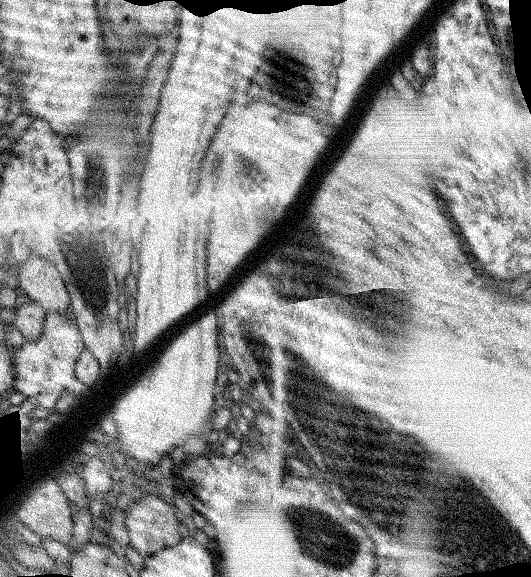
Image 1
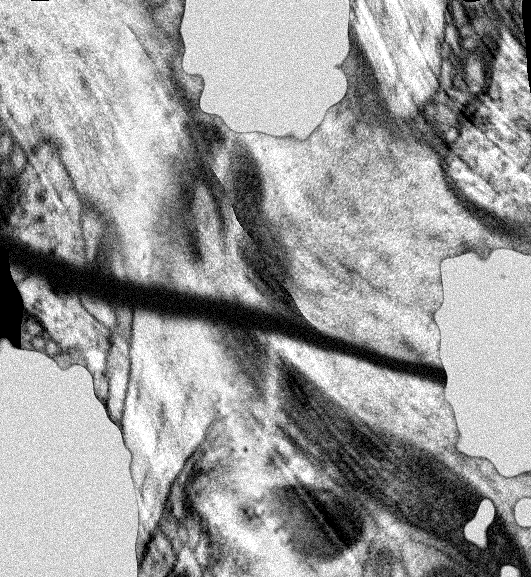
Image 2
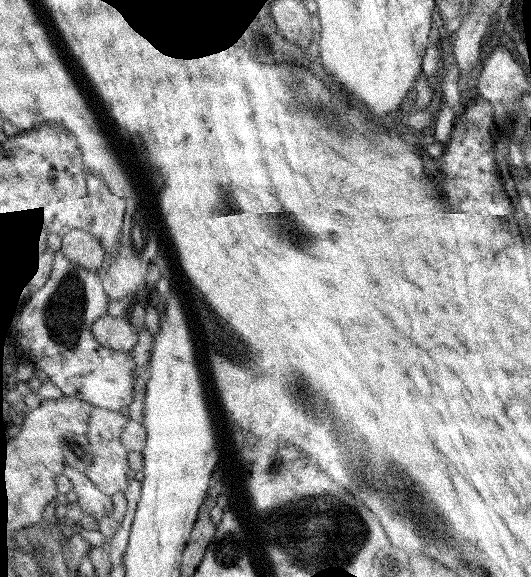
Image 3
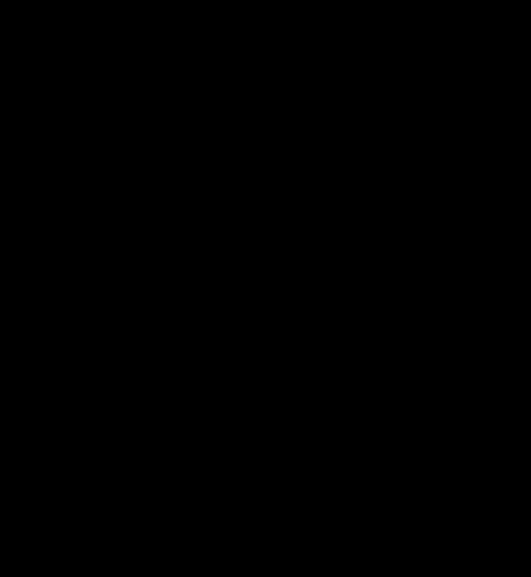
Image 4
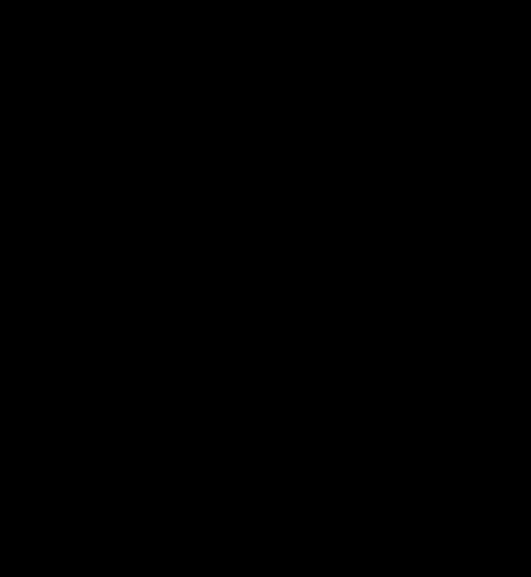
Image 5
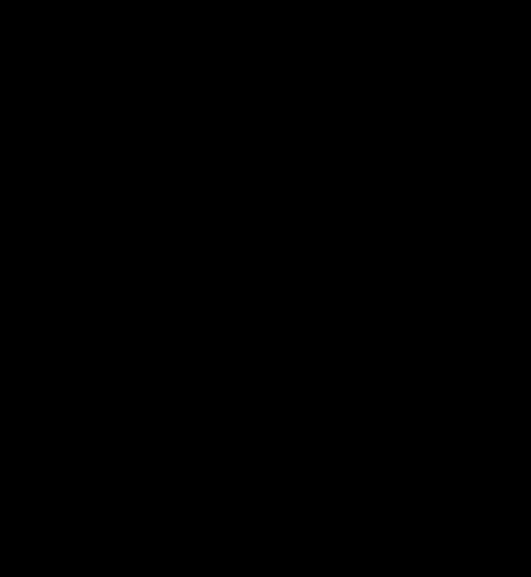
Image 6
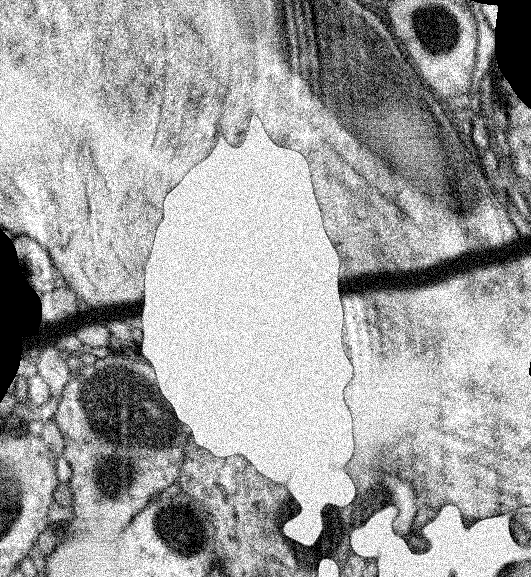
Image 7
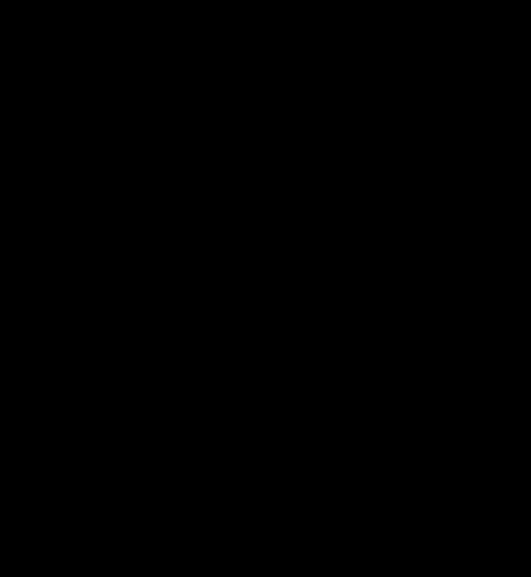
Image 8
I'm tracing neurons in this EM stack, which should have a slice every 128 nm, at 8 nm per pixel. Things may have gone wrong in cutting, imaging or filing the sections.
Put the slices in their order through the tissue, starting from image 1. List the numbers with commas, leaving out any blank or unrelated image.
1, 2, 3, 7

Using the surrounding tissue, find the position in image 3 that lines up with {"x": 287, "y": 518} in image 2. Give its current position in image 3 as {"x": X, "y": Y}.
{"x": 285, "y": 537}

